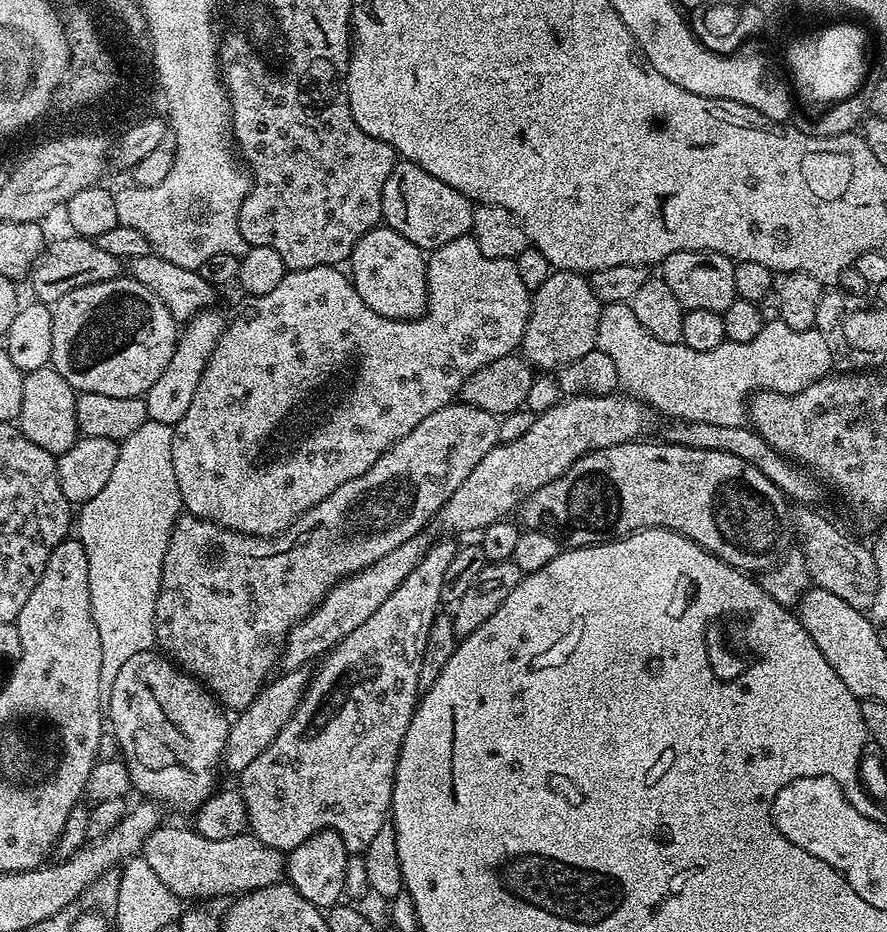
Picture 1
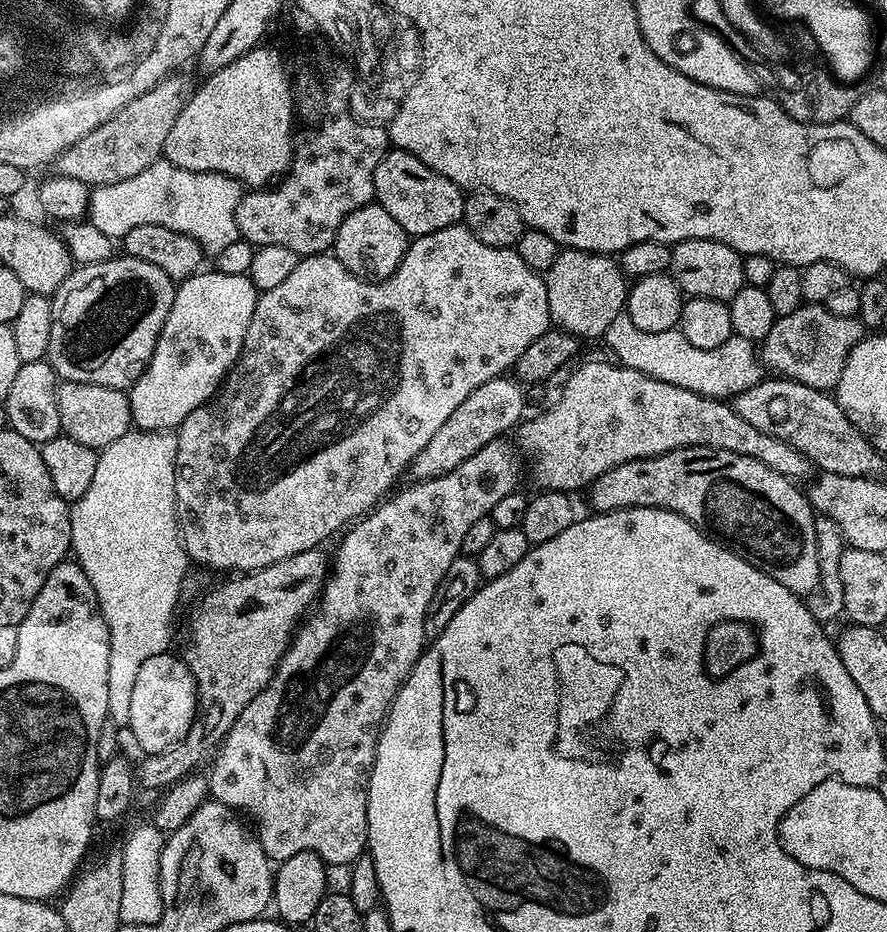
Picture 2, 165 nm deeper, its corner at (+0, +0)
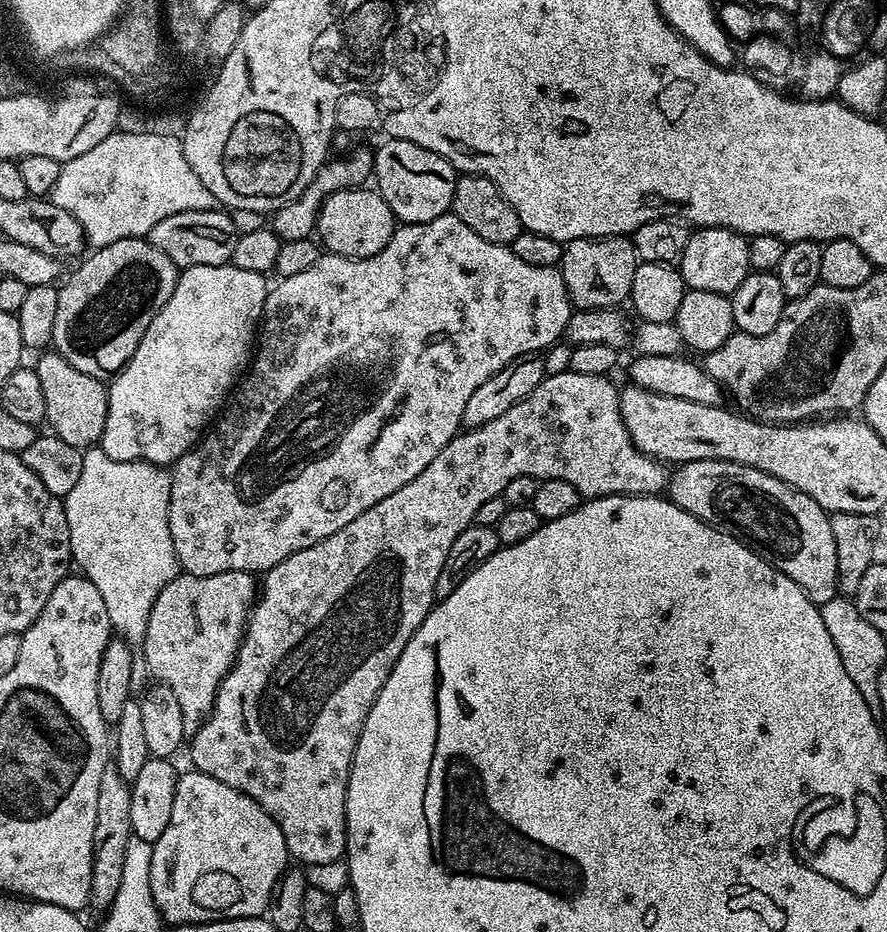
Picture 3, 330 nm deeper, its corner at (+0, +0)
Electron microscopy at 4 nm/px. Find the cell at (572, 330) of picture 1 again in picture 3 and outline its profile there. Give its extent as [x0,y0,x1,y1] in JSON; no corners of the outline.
[559,236,636,309]

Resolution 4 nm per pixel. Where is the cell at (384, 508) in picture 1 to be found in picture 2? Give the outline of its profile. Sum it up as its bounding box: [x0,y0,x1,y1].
[411,375,525,481]

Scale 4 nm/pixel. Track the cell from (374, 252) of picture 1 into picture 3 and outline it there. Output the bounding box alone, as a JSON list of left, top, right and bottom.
[315,186,398,258]

